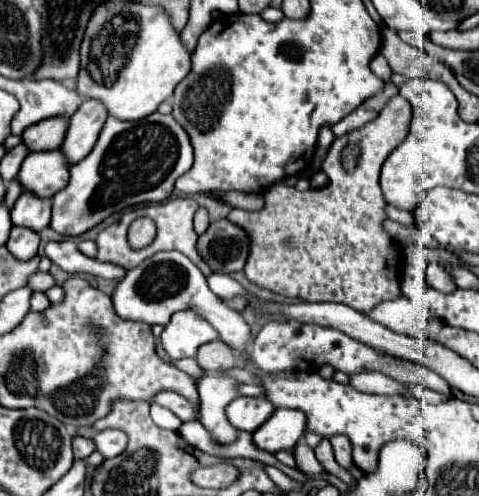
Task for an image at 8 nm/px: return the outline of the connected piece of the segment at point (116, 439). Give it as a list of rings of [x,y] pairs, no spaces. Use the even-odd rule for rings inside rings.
[[[102,430],[94,436],[94,444],[96,450],[104,456],[104,458],[114,458],[118,454],[124,452],[128,438],[124,436],[124,432],[120,430]]]

